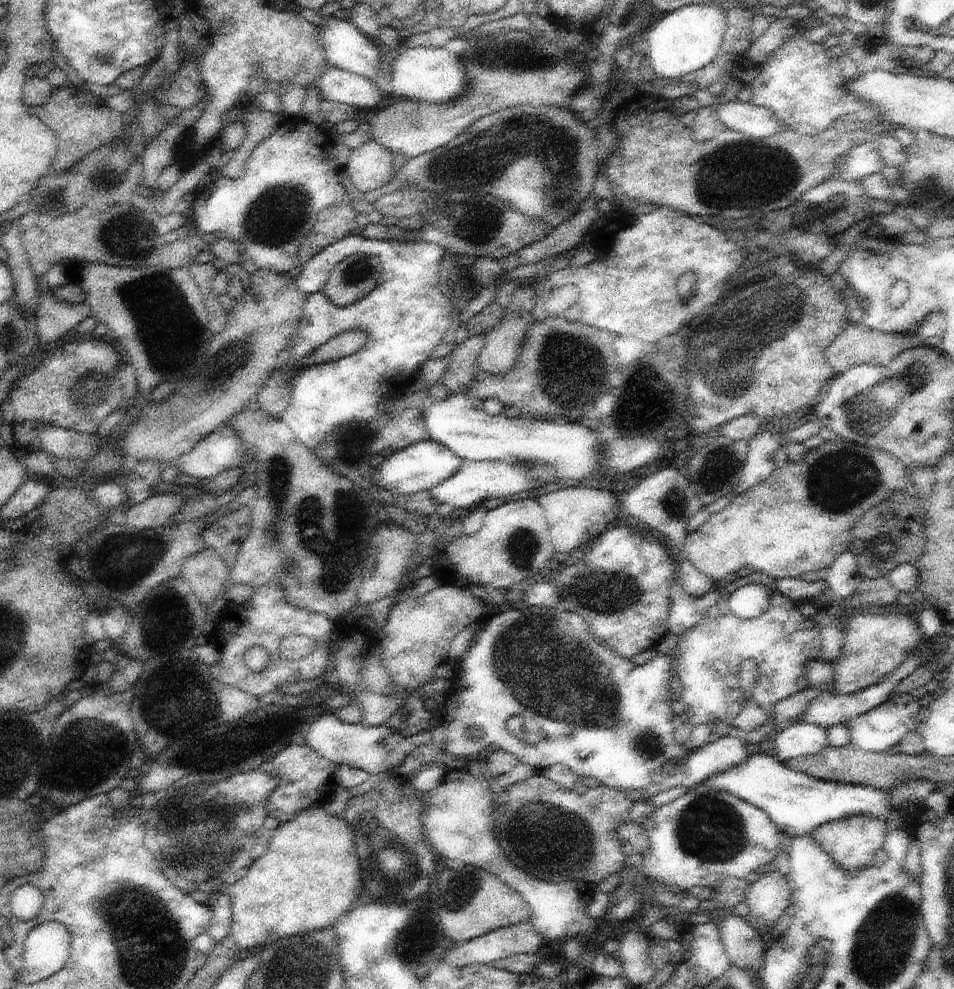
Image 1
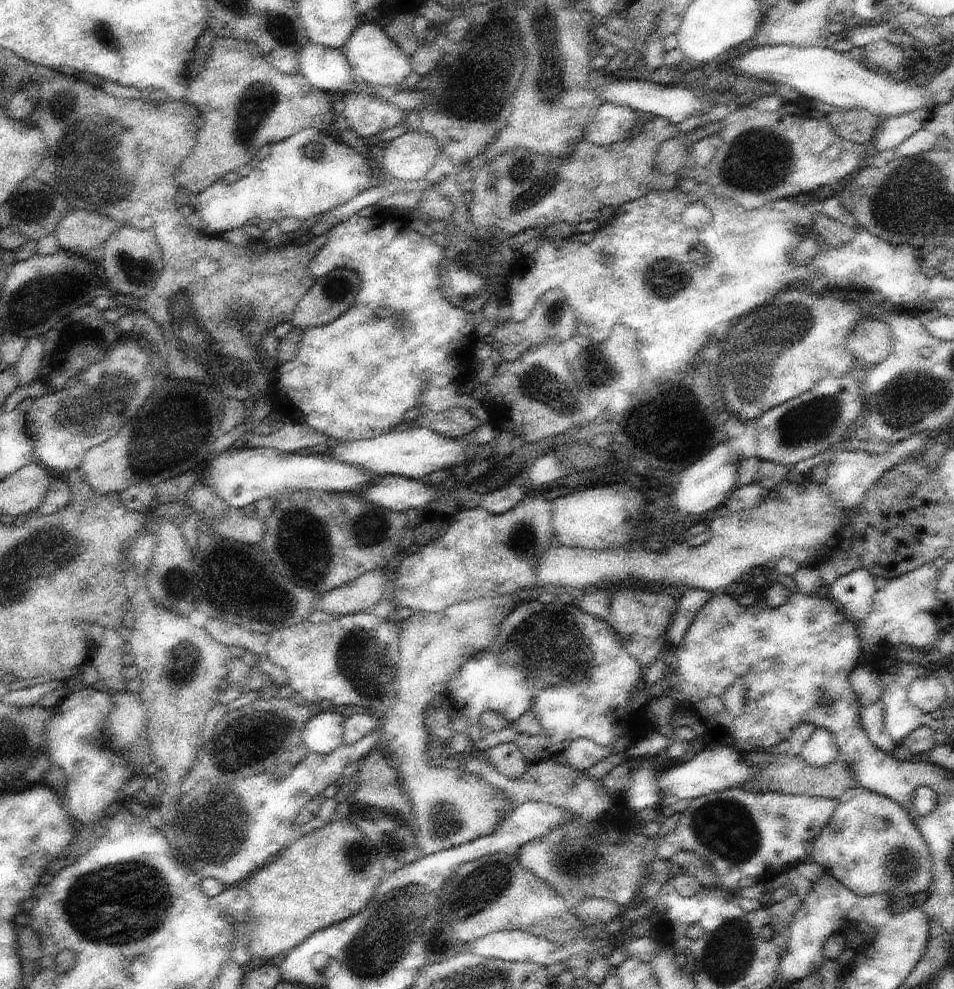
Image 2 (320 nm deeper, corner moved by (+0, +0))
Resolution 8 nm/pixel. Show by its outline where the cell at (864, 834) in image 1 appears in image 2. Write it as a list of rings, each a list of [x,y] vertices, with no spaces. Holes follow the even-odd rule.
[[[858,784],[845,790],[837,799],[838,806],[830,822],[816,837],[811,852],[815,862],[822,866],[826,874],[836,877],[861,897],[876,893],[891,895],[896,891],[909,892],[912,896],[926,893],[933,881],[933,858],[924,835],[908,811],[899,802],[888,798],[888,795],[869,791]]]

